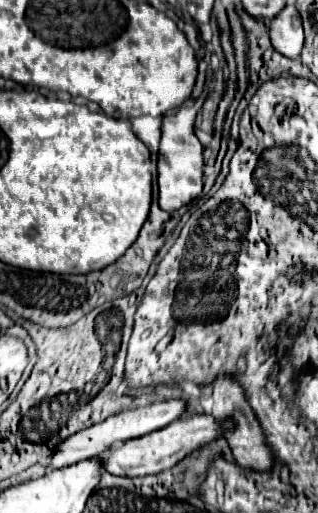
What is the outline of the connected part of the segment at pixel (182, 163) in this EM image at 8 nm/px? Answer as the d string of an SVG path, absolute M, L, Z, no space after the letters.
M181 108L173 116L163 118L161 128L161 148L159 148L159 206L167 212L179 210L181 206L187 206L191 200L195 200L203 190L203 144L195 136L195 120L197 120L197 108Z

